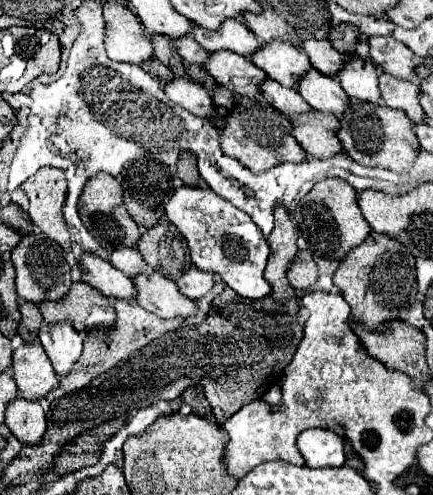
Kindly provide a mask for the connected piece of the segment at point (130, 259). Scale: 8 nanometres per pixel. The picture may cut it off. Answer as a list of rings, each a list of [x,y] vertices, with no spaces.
[[[125,247],[125,249],[115,249],[111,255],[111,263],[127,273],[129,277],[135,277],[135,273],[141,273],[145,269],[145,261],[137,249]]]

